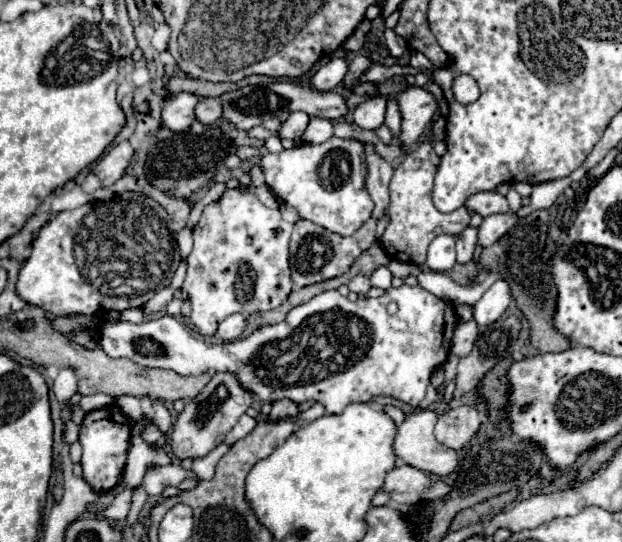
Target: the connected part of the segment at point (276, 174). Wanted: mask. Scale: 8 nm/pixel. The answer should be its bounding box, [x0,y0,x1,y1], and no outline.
[258,136,374,236]

